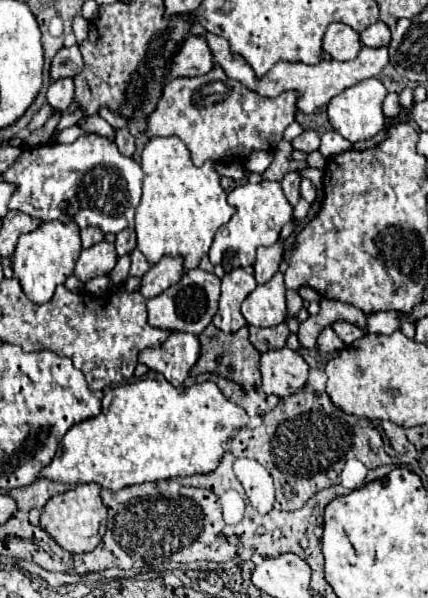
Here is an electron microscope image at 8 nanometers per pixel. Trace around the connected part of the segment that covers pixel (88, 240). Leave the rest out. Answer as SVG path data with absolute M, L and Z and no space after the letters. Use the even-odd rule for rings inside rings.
M86 227L80 231L80 237L82 237L82 247L90 247L94 243L100 243L104 239L104 233L98 229L98 227Z

